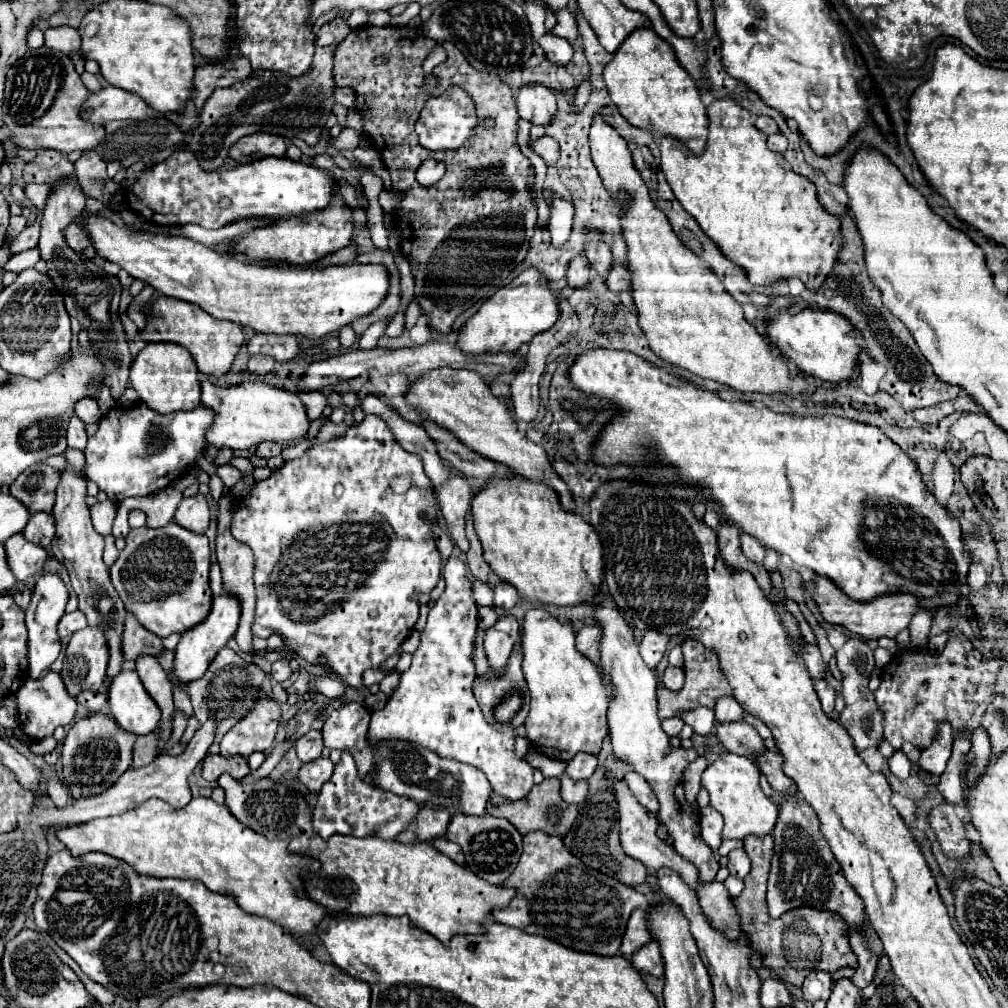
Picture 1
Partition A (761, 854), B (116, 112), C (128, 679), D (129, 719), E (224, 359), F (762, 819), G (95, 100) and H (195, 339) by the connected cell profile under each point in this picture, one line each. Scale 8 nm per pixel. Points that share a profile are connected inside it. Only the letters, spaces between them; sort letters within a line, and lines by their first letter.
A
B G
C D
E H
F

